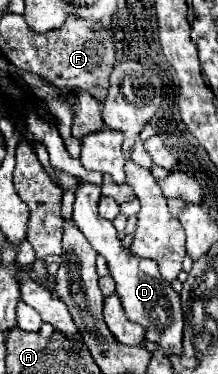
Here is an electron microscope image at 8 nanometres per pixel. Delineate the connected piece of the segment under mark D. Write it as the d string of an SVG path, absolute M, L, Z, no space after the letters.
M80 180L80 184L74 190L74 196L76 196L74 224L80 228L80 232L86 236L86 240L92 244L92 248L108 260L108 270L116 282L116 294L122 300L126 316L144 328L144 338L148 342L156 342L166 354L180 354L182 352L182 326L184 326L180 296L172 290L172 286L168 286L168 282L162 280L154 260L134 258L126 248L120 246L116 228L112 226L112 222L104 220L98 214L100 186Z

